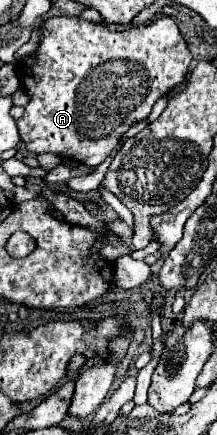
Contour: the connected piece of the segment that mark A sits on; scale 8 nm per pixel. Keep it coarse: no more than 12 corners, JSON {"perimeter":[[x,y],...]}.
{"perimeter":[[52,16],[18,60],[32,154],[102,164],[192,54],[170,16]]}

